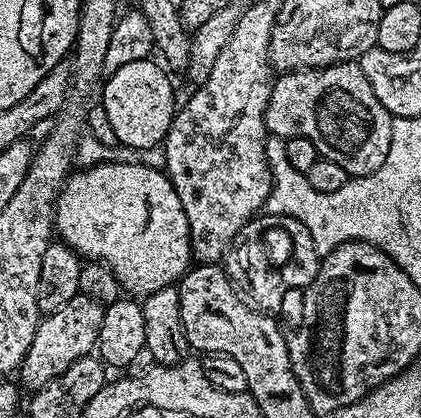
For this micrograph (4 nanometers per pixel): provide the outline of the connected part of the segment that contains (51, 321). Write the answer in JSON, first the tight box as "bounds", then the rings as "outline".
{"bounds":[18,296,105,390],"outline":[[[75,296],[62,306],[62,310],[47,313],[36,327],[34,342],[18,369],[19,383],[25,389],[35,390],[46,386],[53,378],[58,378],[62,370],[70,370],[78,358],[89,355],[97,347],[96,339],[102,330],[105,305],[99,304],[89,296]]]}

